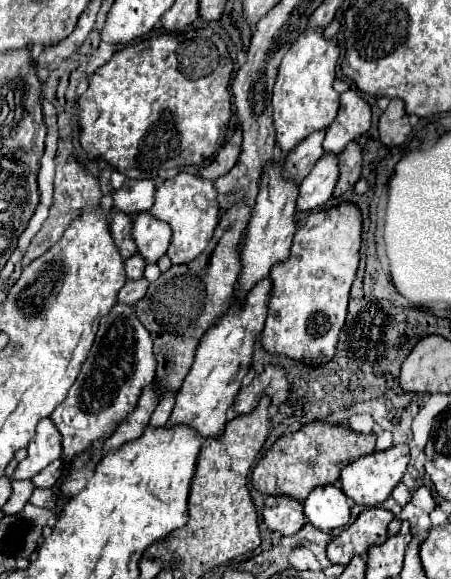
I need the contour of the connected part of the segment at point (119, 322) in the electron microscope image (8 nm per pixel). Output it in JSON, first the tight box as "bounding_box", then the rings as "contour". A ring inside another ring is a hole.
{"bounding_box":[51,302,155,460],"contour":[[[117,302],[109,314],[101,318],[95,344],[83,362],[77,382],[71,386],[67,398],[51,414],[53,424],[63,436],[63,460],[73,460],[91,442],[101,436],[111,436],[115,426],[135,408],[141,388],[151,384],[155,376],[153,342],[133,306]]]}

